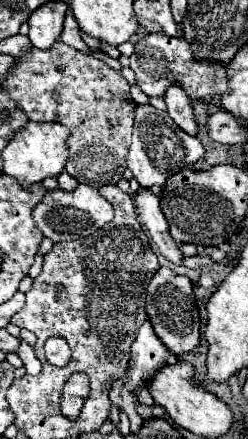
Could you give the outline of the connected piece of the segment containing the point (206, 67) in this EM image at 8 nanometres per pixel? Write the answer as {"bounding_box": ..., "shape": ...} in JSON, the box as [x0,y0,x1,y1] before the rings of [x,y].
{"bounding_box":[131,34,229,108],"shape":[[[149,34],[135,44],[135,52],[131,54],[131,68],[137,78],[137,86],[147,96],[165,96],[165,90],[173,84],[179,84],[191,100],[203,100],[221,108],[221,96],[229,92],[227,80],[227,64],[225,62],[199,62],[193,58],[189,44],[185,38],[171,38],[167,34]]]}

